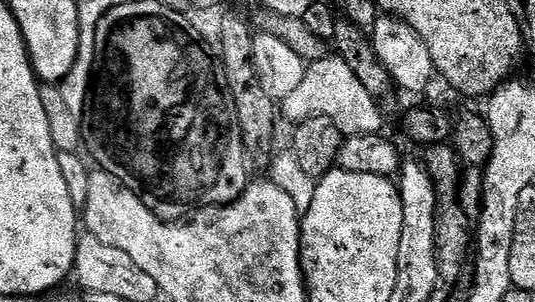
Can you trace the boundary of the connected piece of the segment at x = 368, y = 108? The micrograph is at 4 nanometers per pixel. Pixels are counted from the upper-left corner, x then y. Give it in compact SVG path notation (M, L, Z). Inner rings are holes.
M329 56L311 63L305 69L304 79L290 96L282 100L282 114L292 121L292 124L305 122L308 118L331 118L340 133L378 134L385 128L380 119L381 103L366 88L362 88L362 80L354 76L350 64L338 56Z

